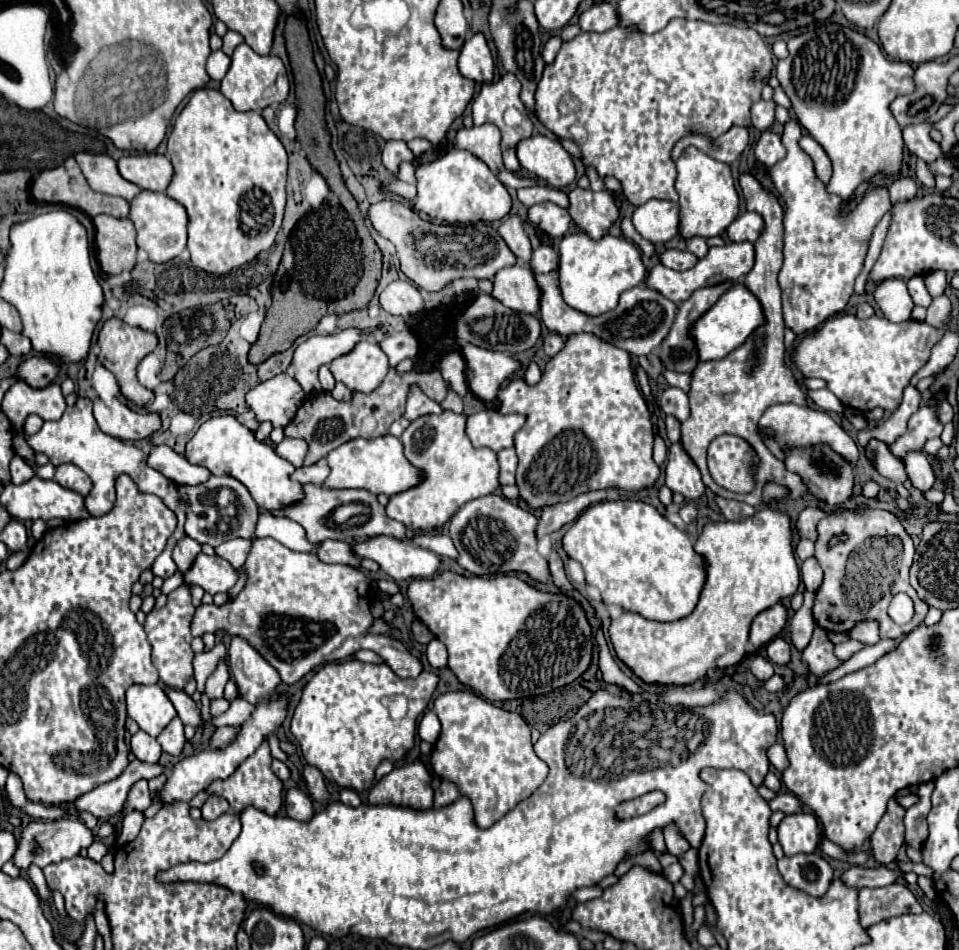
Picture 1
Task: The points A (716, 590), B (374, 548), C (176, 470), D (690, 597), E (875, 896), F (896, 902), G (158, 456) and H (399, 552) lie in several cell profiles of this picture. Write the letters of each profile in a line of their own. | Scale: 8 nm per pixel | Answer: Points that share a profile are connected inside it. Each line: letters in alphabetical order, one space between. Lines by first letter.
A
B H
C G
D
E F

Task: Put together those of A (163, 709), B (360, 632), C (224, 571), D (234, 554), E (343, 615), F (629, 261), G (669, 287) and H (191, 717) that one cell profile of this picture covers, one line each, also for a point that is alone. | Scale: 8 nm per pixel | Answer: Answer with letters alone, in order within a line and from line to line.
A
B E
C
D
F
G
H

